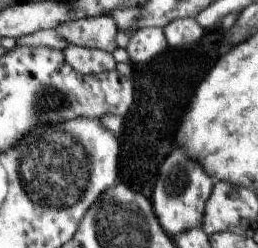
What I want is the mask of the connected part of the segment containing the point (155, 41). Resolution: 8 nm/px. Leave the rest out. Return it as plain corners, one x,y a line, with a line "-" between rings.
142,27
131,35
125,49
131,63
146,63
161,53
167,46
163,28

